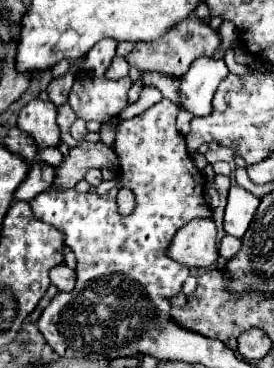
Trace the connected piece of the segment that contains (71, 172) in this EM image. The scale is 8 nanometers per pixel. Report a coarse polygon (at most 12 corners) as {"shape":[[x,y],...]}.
{"shape":[[82,141],[56,169],[54,185],[74,187],[88,169],[118,171],[112,145]]}

